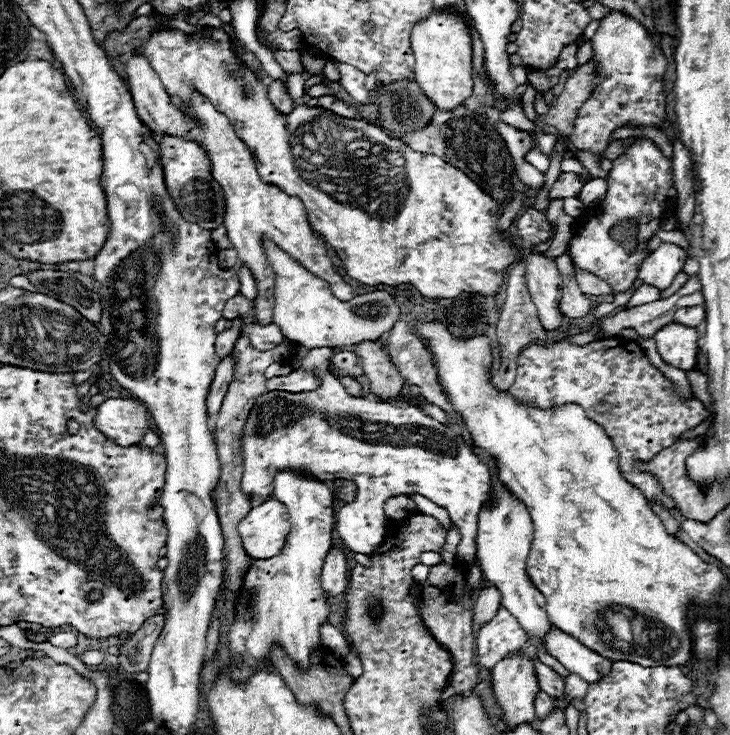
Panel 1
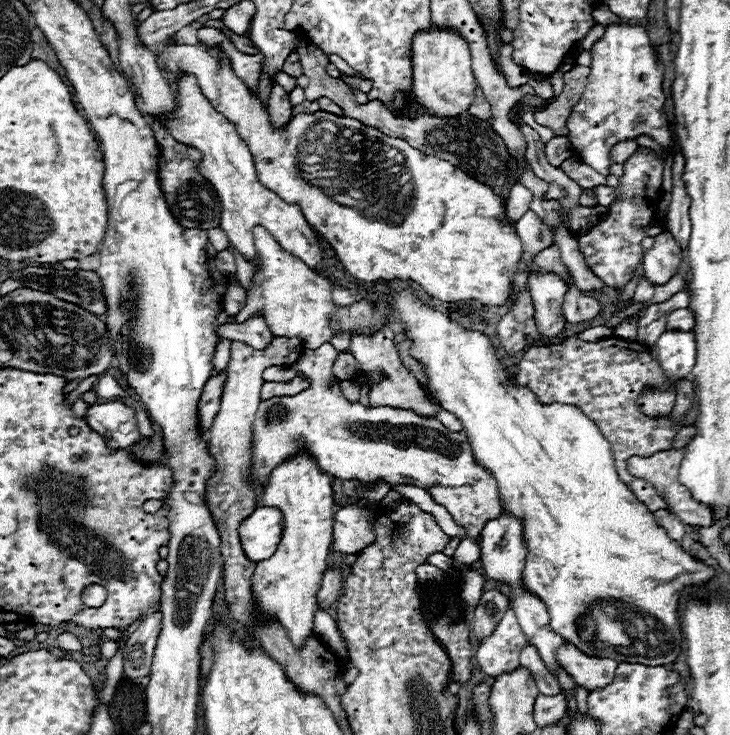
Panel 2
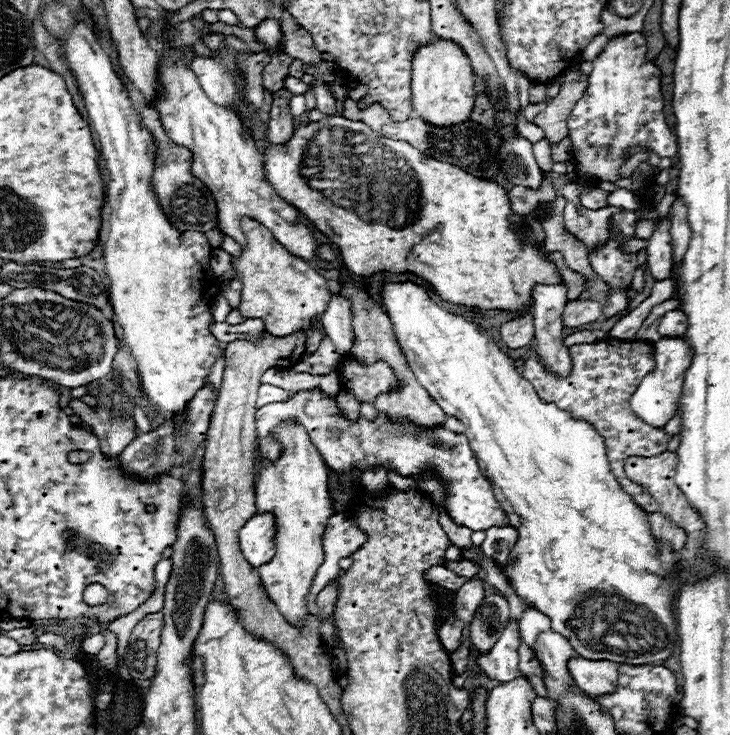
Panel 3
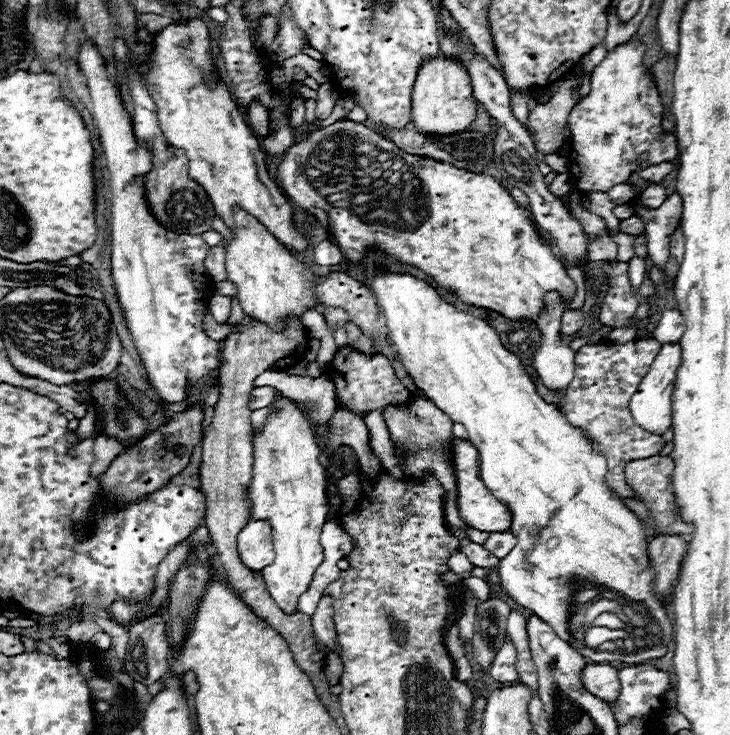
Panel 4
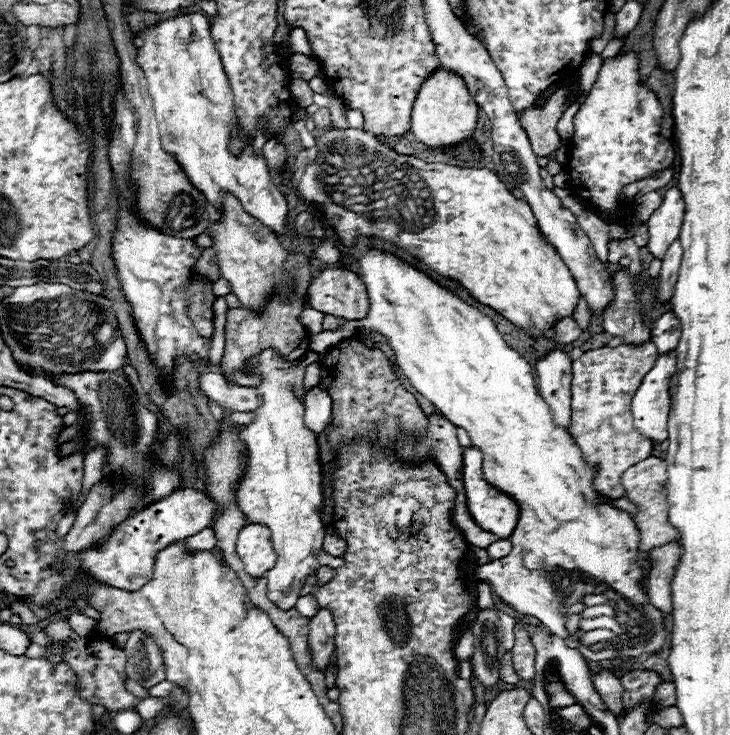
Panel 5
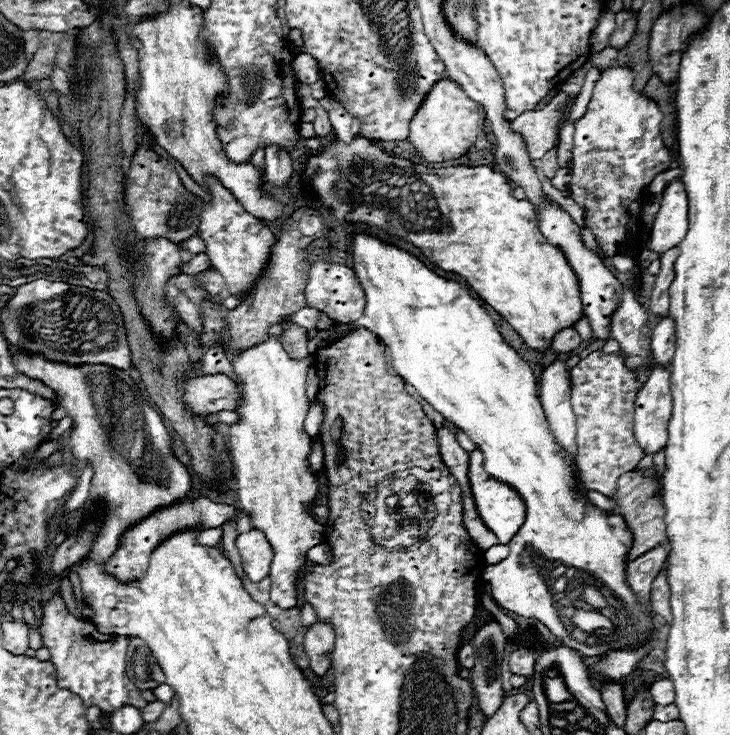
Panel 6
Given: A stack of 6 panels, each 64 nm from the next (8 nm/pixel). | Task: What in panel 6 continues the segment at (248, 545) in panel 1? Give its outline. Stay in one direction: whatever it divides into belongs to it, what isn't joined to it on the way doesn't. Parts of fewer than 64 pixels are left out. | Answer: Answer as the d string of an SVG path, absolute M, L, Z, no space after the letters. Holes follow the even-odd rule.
M254 528L250 532L240 534L236 538L236 548L238 548L240 560L242 560L242 568L252 582L260 582L262 578L268 576L274 552L272 552L272 546L268 544L268 538L264 536L264 532Z

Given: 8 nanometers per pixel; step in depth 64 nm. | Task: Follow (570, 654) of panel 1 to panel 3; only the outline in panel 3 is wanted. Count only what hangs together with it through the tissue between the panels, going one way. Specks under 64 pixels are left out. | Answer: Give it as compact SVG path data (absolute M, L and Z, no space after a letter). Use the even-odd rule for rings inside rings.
M576 658L568 662L572 668L572 678L576 680L578 688L584 688L588 696L602 696L612 694L618 684L618 664L610 660L586 660Z

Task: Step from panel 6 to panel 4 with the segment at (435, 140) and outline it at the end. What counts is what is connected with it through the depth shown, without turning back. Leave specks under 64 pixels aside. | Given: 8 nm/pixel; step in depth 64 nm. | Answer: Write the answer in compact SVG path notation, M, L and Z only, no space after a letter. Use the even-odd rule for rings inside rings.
M444 56L422 64L412 90L412 124L420 134L446 136L464 132L476 120L476 110L478 106L472 96L470 76L466 74L462 64L446 60Z

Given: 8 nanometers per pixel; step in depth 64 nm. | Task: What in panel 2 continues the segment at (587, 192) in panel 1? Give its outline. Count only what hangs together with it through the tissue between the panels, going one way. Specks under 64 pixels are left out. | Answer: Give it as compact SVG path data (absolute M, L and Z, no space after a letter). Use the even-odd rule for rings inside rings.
M596 186L594 190L596 190L598 202L600 202L602 206L610 206L612 202L616 202L616 192L614 192L614 188L610 188L610 186Z

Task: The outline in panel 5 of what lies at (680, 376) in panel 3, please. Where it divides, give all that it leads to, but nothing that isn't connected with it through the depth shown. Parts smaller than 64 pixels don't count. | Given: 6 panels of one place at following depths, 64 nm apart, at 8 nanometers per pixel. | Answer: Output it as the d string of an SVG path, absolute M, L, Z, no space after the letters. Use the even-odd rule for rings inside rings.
M676 352L656 358L654 368L644 376L640 388L632 398L632 414L636 430L662 444L668 438L668 414L670 414L670 378L676 372Z

